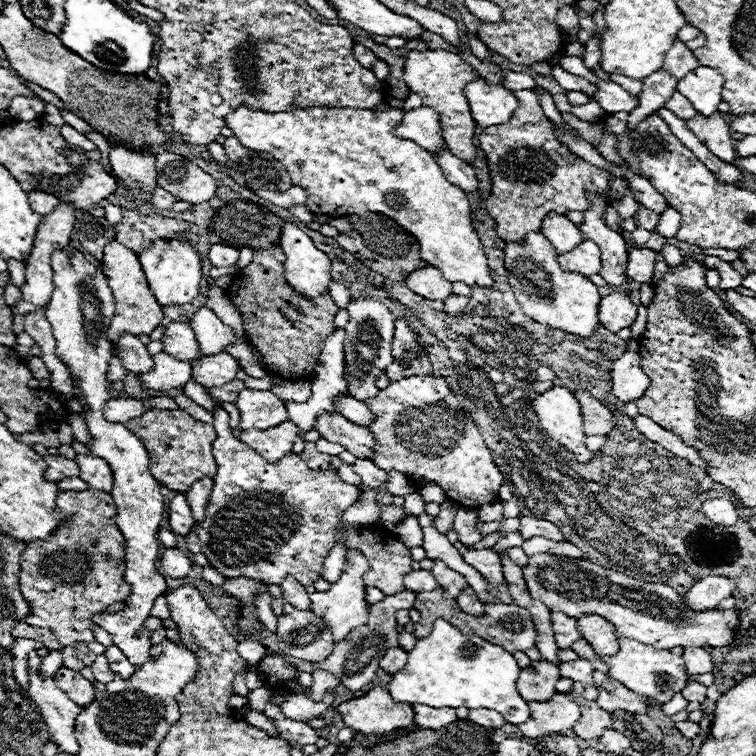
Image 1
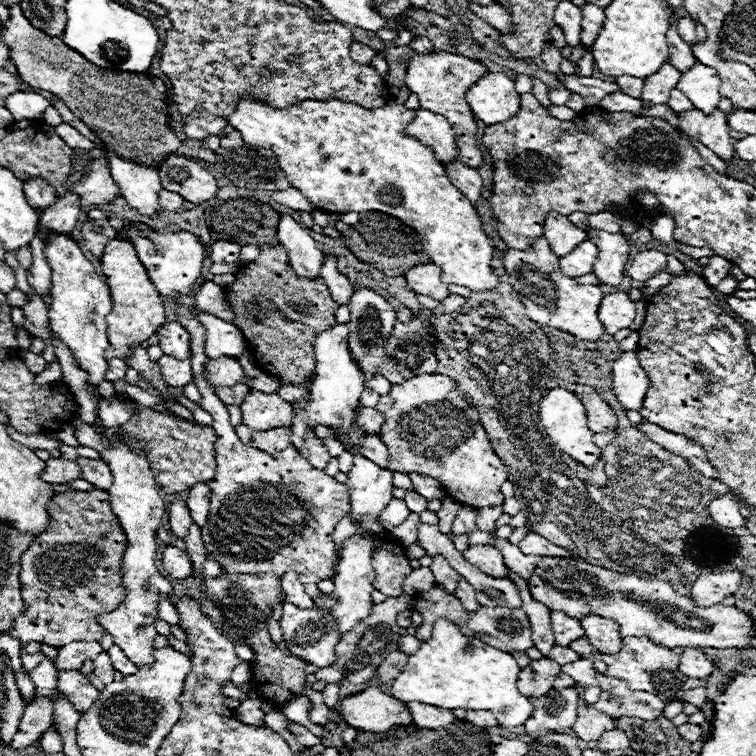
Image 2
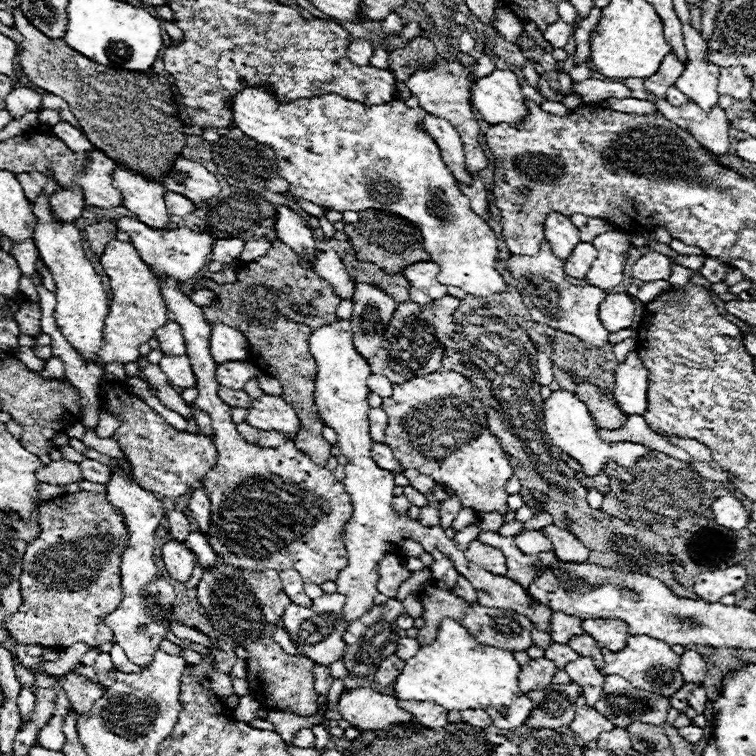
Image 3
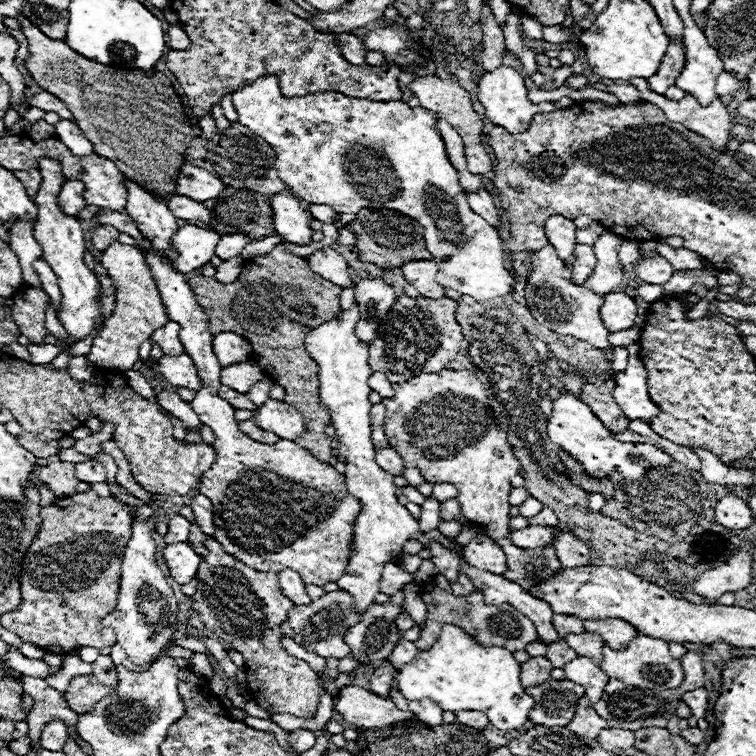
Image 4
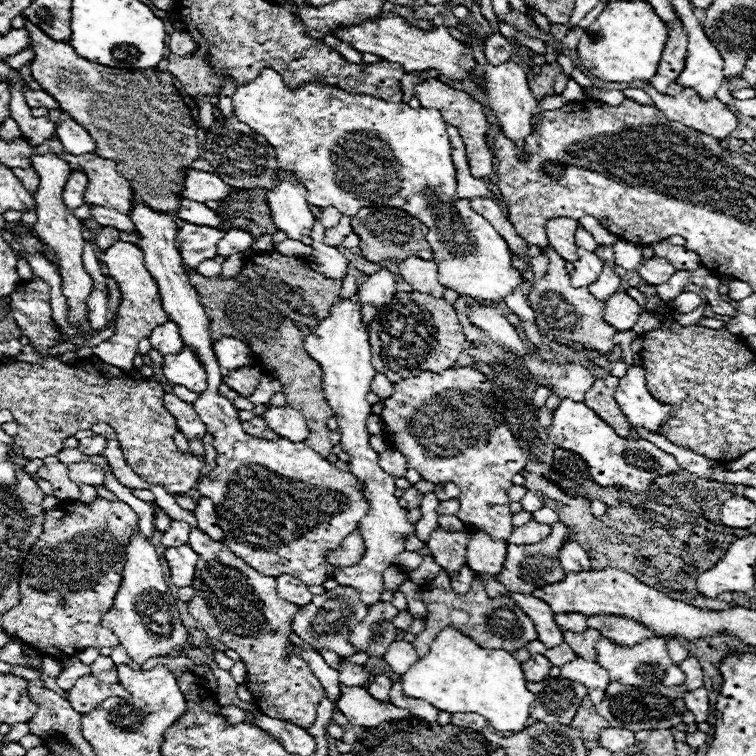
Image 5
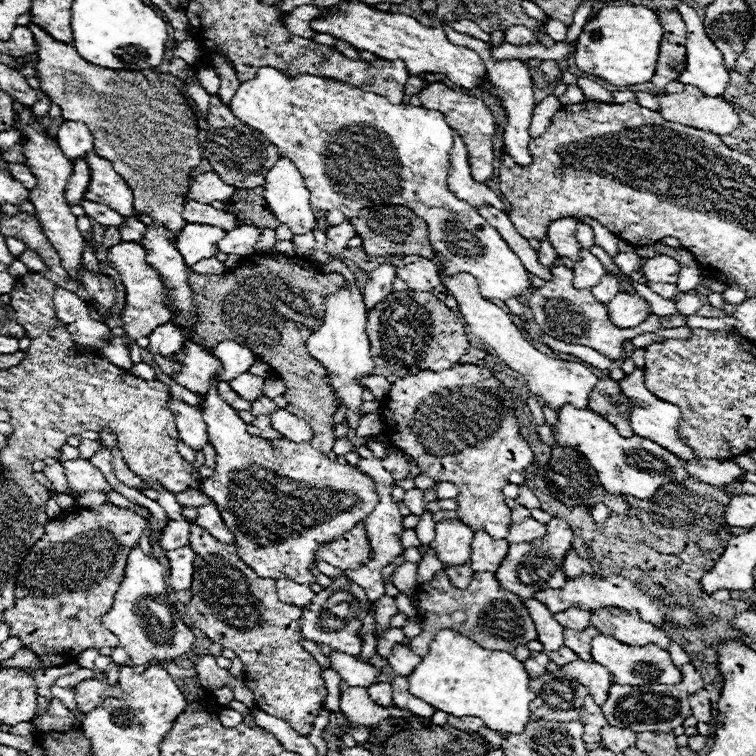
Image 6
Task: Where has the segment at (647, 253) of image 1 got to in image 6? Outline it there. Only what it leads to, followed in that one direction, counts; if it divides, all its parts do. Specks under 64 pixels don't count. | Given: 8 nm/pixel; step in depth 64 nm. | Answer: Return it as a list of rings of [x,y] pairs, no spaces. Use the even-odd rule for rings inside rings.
[[[654,256],[640,264],[640,272],[648,282],[676,282],[680,266],[670,256]]]

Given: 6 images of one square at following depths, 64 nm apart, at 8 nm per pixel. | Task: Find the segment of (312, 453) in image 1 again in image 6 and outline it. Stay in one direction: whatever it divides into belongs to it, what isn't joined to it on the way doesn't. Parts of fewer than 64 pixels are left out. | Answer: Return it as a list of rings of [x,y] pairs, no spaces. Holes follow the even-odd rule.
[[[274,254],[262,256],[262,268],[254,268],[254,264],[252,268],[240,266],[222,276],[188,272],[188,282],[194,290],[194,302],[200,314],[196,340],[202,340],[210,348],[222,340],[234,340],[250,348],[258,360],[266,362],[274,374],[284,380],[284,386],[288,388],[284,398],[290,404],[286,408],[314,428],[310,444],[318,448],[318,452],[332,452],[332,416],[336,412],[336,400],[326,378],[326,368],[306,350],[306,338],[322,324],[326,310],[324,298],[342,288],[342,274],[320,274],[302,258],[296,262],[294,258]],[[288,322],[298,326],[278,326]]]

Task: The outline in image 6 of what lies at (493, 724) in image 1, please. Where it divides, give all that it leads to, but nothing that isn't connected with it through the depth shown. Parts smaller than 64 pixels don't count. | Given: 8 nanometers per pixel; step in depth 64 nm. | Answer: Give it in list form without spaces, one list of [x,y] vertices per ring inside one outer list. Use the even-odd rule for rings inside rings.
[[[450,716],[448,718],[448,724],[446,726],[454,726],[458,730],[472,730],[472,732],[478,732],[482,726],[484,726],[484,720],[478,720],[474,716]]]

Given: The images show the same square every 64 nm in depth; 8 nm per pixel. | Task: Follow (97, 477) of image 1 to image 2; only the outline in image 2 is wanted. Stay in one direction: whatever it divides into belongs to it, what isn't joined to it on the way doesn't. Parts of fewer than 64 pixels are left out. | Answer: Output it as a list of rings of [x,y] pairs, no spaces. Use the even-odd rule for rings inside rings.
[[[78,458],[76,460],[82,468],[82,478],[90,482],[98,490],[108,490],[112,484],[112,472],[104,460],[92,460],[92,458]]]

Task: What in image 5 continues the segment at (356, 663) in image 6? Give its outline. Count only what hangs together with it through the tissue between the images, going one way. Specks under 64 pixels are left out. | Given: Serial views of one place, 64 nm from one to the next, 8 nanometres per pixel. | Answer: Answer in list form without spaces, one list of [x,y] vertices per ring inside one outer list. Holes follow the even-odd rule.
[[[342,658],[342,662],[340,662],[340,678],[338,680],[344,686],[360,686],[362,682],[368,680],[368,674],[366,674],[366,670],[362,666],[348,666],[344,662],[344,658]]]

